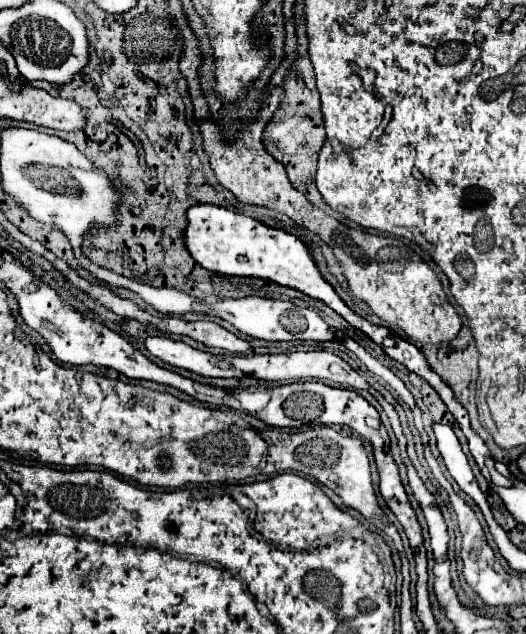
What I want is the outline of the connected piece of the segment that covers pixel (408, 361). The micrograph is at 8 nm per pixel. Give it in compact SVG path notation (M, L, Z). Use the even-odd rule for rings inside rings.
M397 338L397 346L395 348L385 348L385 352L387 352L387 356L391 356L393 360L397 360L397 362L401 362L405 368L409 368L411 372L415 372L417 376L421 376L423 380L427 380L437 392L439 392L439 396L443 398L443 400L457 400L455 398L455 394L451 392L451 388L439 378L439 374L435 374L433 370L431 370L431 366L427 364L427 358L421 354L421 350L417 348L417 346L413 346L411 342L407 342L407 340L401 340L401 338Z

